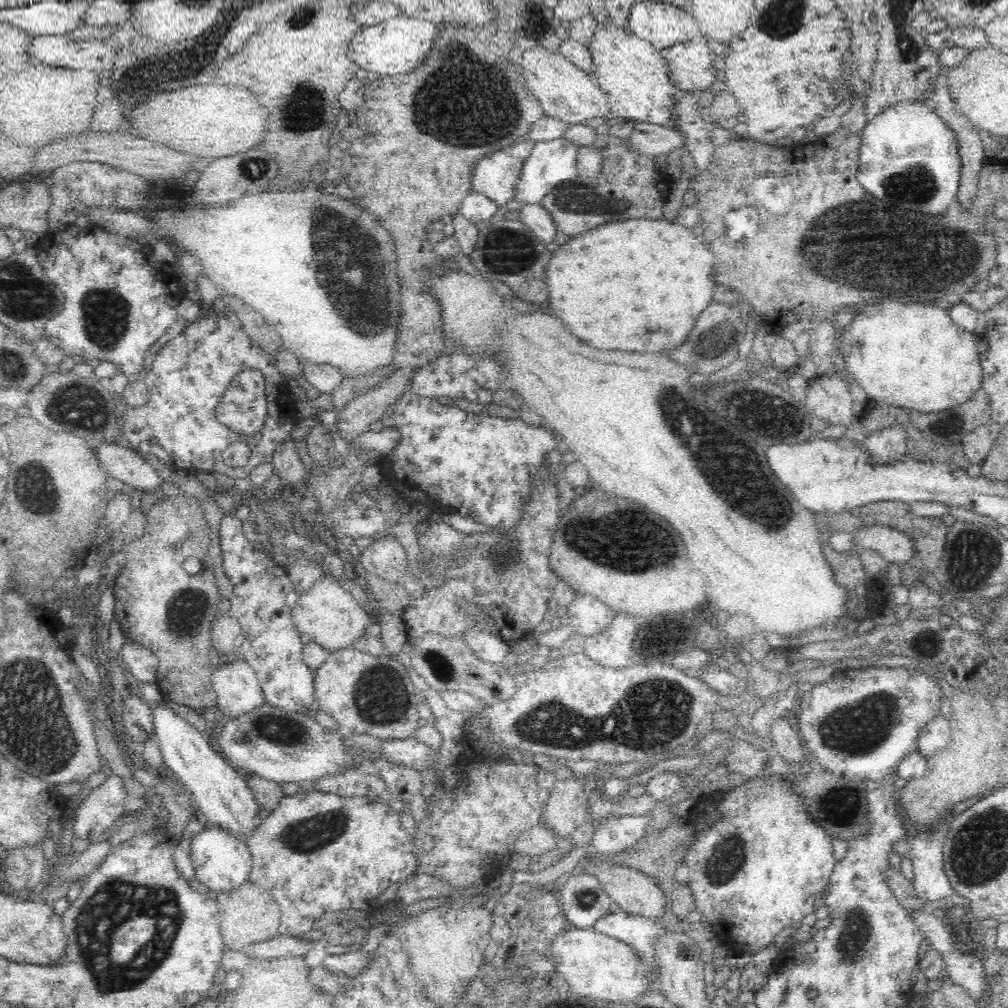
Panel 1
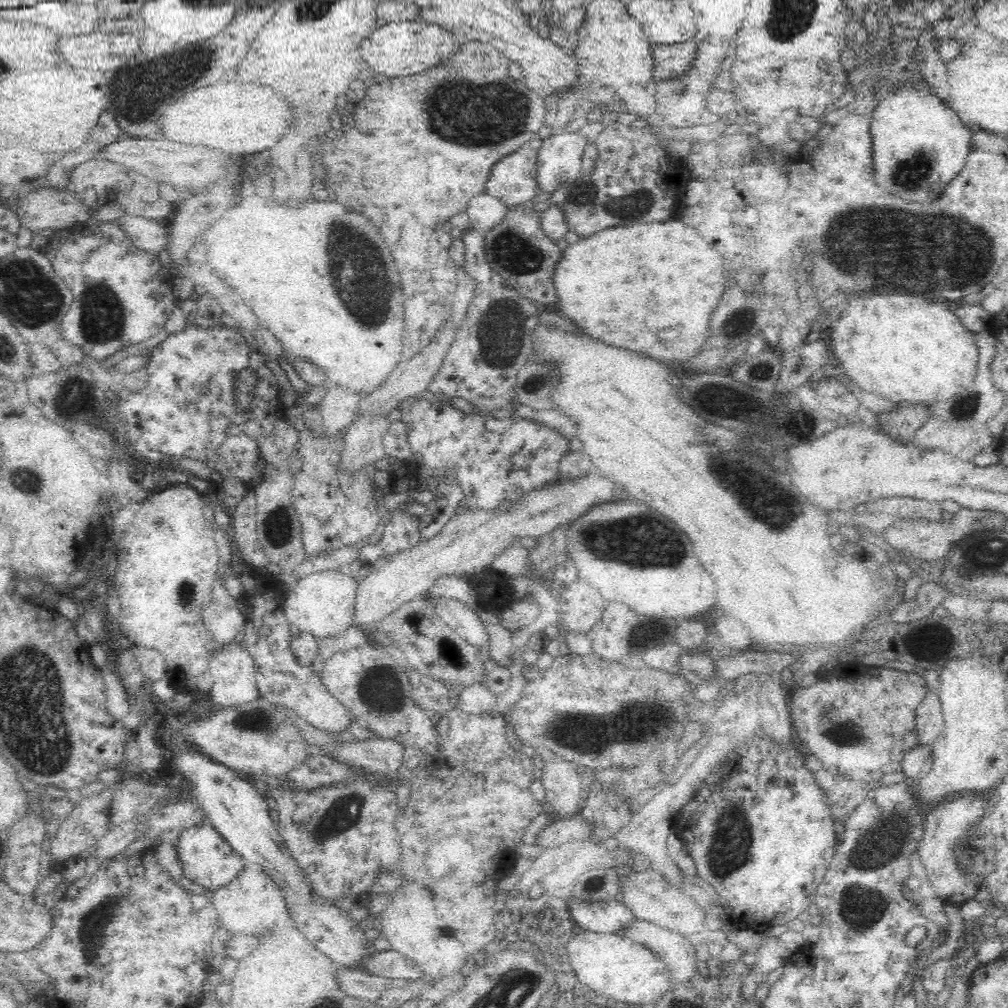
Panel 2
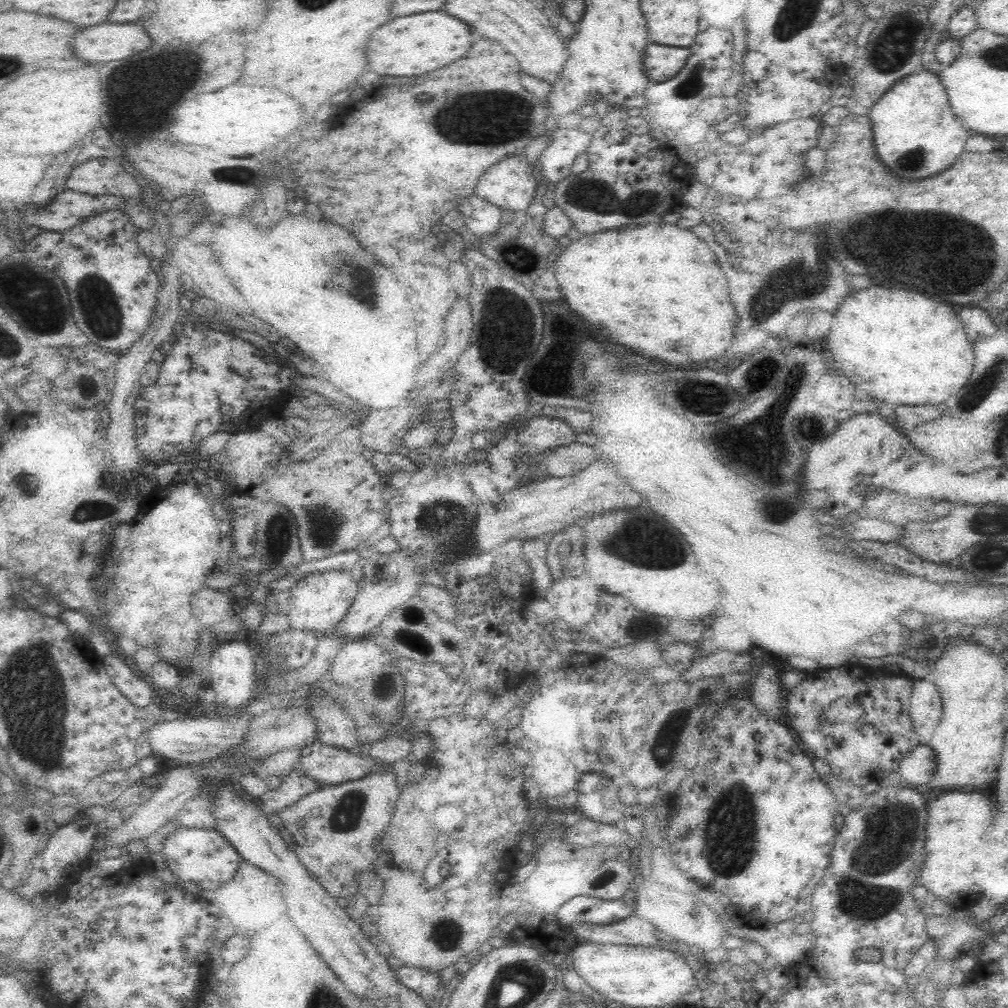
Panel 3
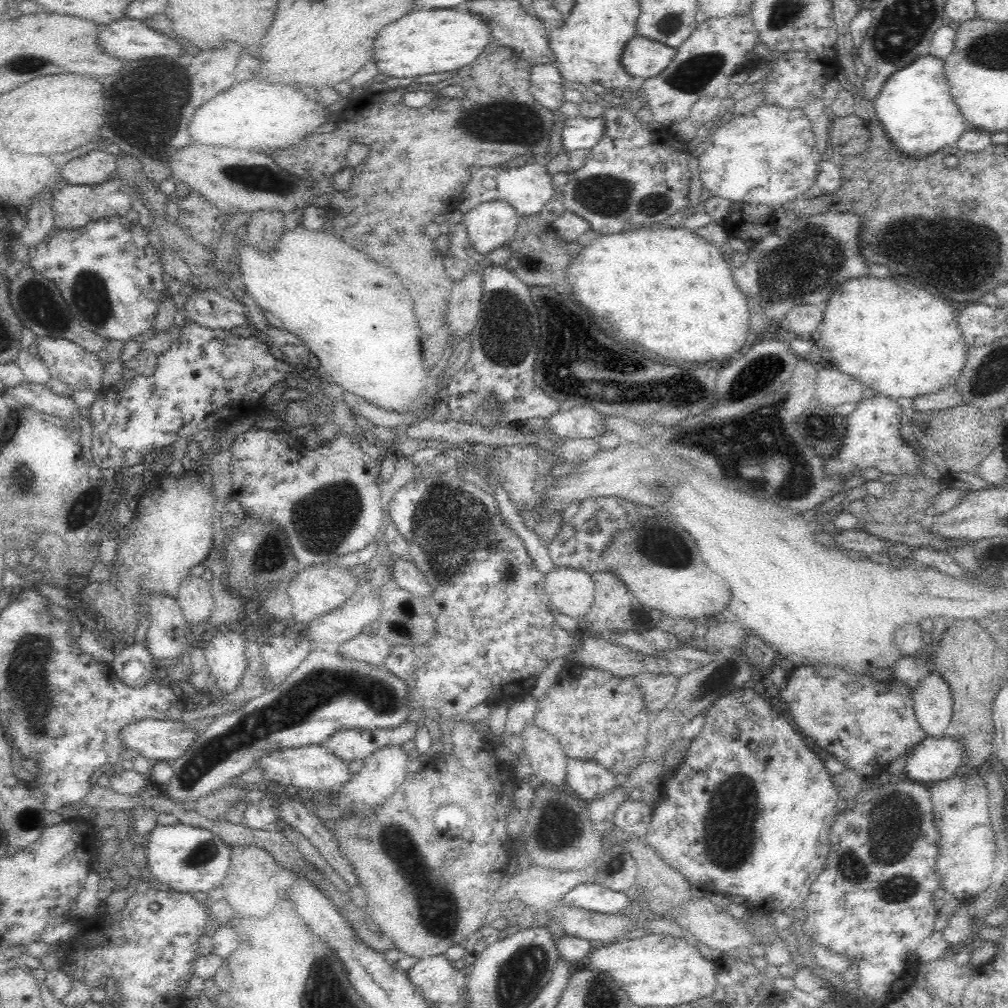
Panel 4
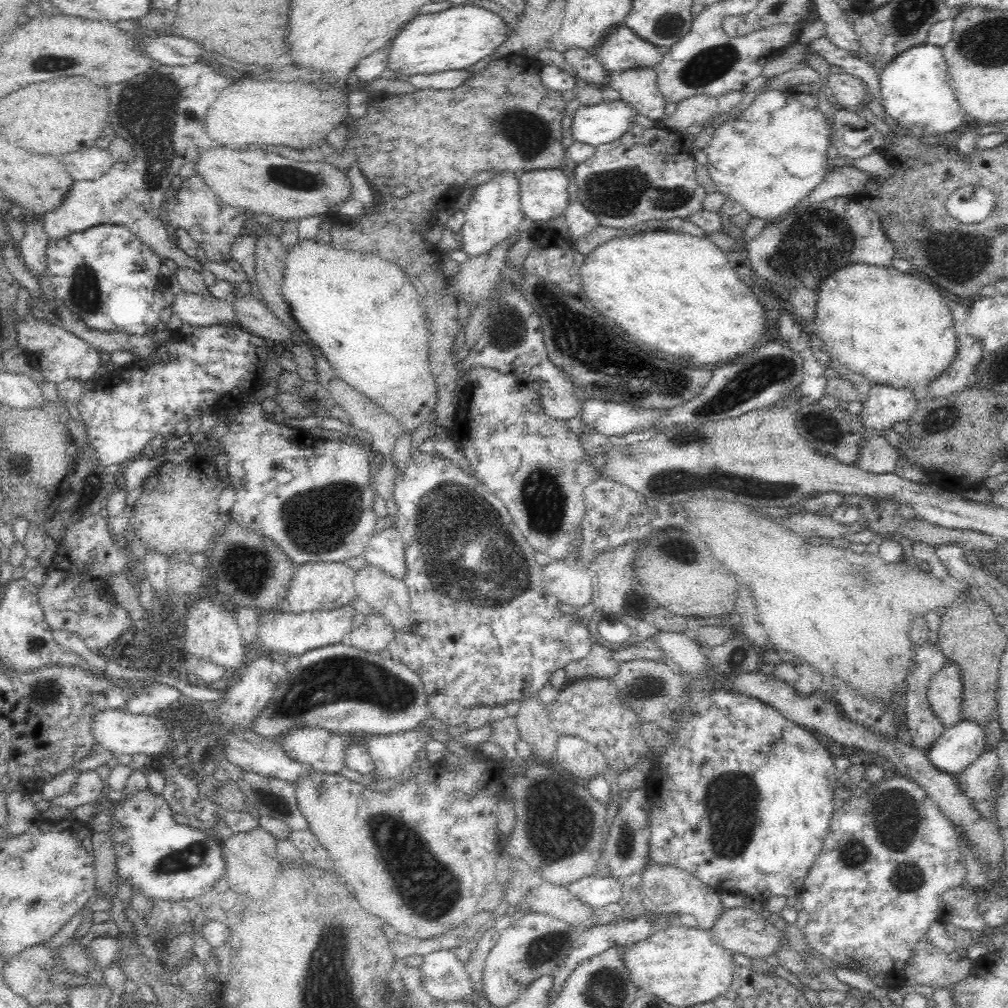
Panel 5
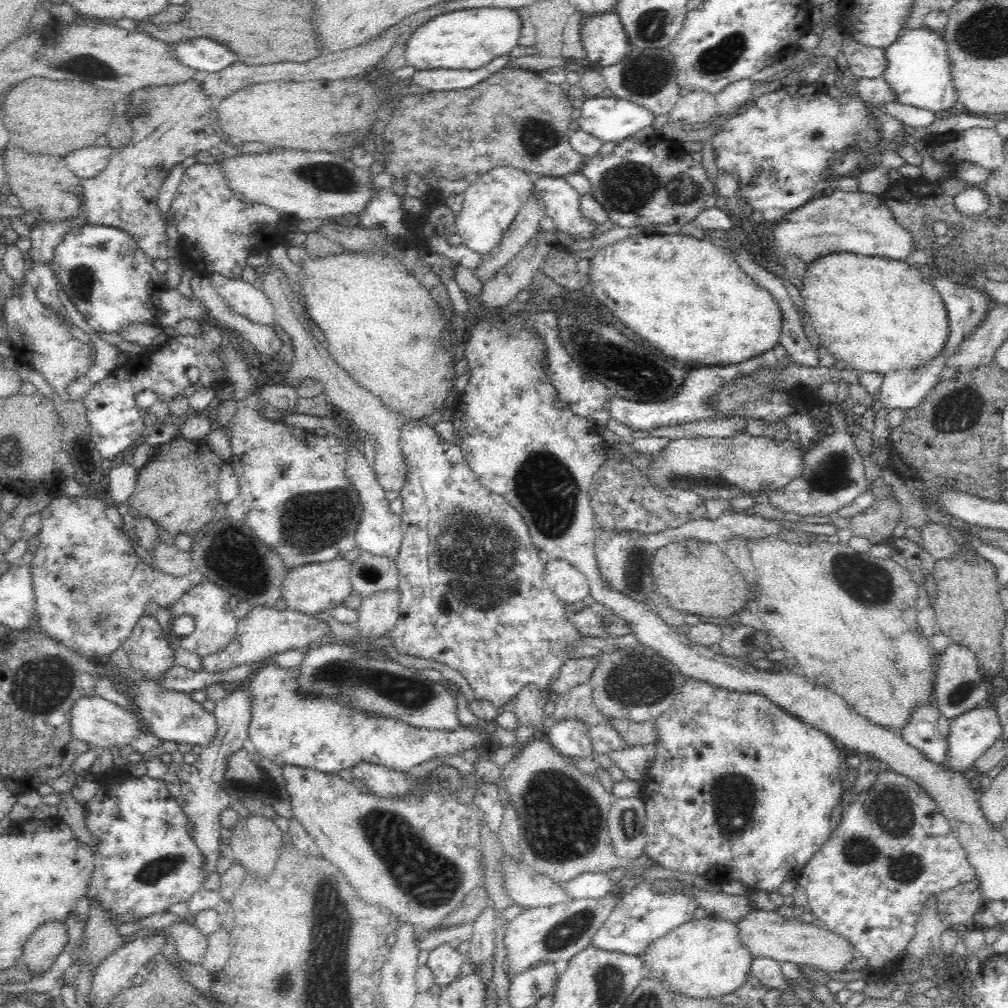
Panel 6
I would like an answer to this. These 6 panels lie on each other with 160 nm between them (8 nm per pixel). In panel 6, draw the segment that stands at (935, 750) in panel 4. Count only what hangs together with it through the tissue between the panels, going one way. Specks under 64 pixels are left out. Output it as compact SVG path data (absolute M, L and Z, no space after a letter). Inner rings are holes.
M972 709L949 721L946 764L963 773L993 746L1001 736L997 712Z

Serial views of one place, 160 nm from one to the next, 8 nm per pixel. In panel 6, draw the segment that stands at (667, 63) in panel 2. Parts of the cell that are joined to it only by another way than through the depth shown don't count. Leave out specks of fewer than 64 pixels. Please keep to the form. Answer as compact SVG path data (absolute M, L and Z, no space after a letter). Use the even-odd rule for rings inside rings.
M614 11L588 17L581 22L579 33L587 58L597 69L616 64L634 50Z

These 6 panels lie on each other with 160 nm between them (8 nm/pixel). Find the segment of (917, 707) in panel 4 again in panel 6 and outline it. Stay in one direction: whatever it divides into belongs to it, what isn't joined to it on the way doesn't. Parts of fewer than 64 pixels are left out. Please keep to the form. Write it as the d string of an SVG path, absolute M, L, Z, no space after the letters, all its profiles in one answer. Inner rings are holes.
M952 643L938 655L937 674L933 680L933 699L942 717L951 720L964 712L975 709L983 700L989 700L996 692L979 668L976 655L970 649Z

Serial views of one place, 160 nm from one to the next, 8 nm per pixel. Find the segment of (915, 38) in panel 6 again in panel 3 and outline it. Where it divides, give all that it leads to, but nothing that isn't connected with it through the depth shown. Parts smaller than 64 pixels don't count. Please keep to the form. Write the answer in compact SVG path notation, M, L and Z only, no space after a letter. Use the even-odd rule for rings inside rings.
M921 69L894 83L868 115L876 159L903 182L922 182L949 169L965 151L972 135L953 113L941 78Z

